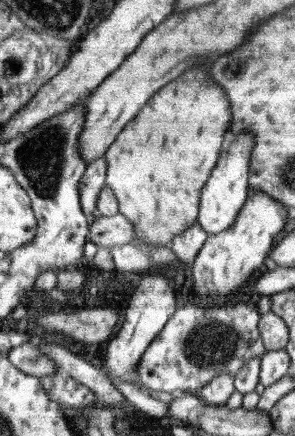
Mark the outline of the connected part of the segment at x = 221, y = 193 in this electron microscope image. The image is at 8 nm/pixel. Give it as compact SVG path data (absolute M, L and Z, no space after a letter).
M241 134L241 138L239 136L227 138L218 164L206 185L203 186L202 206L199 208L199 224L210 235L229 230L231 224L235 224L235 218L247 200L249 163L251 163L249 152L251 152L251 148L253 148L253 140L247 134Z

